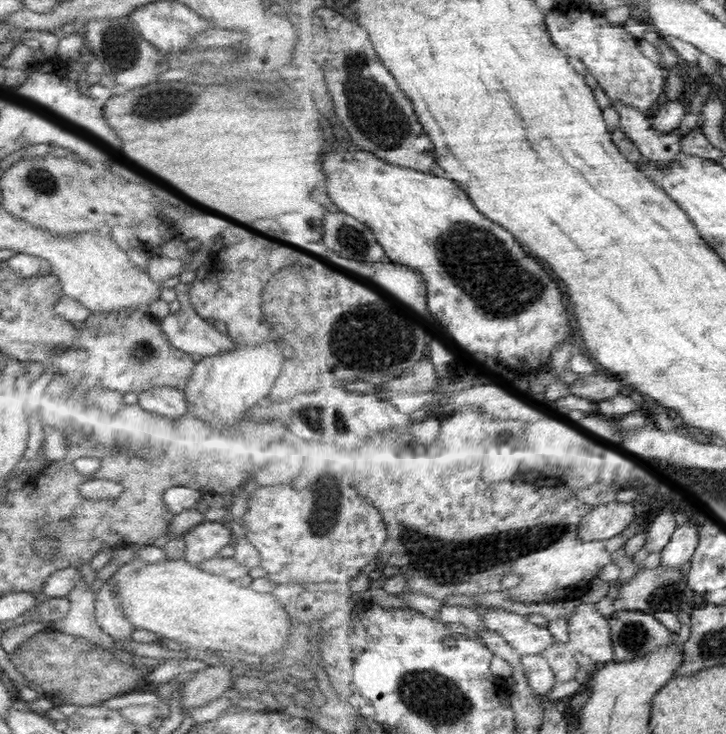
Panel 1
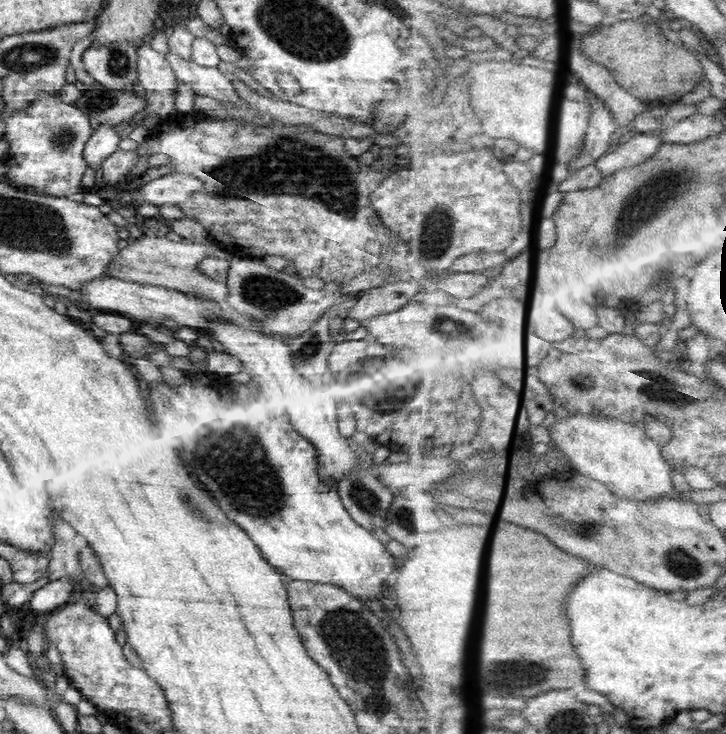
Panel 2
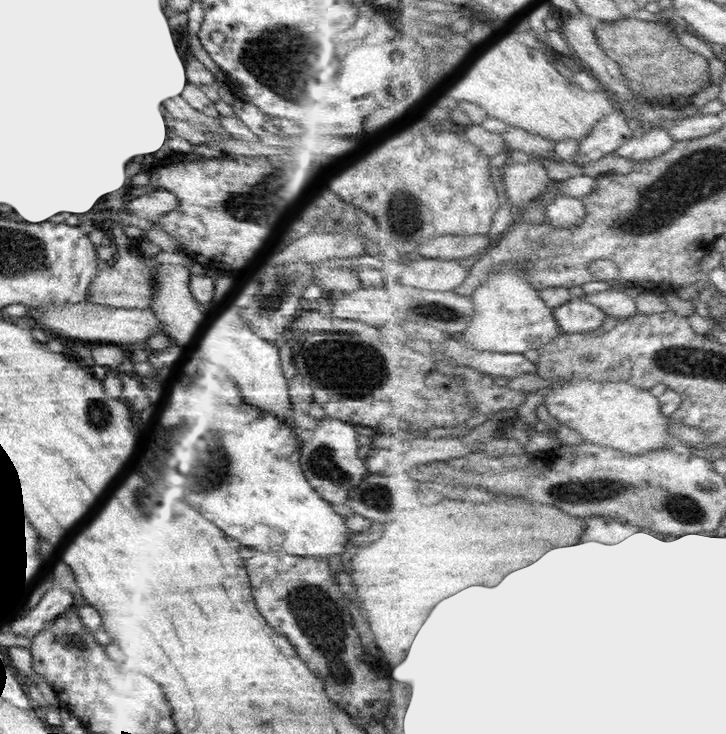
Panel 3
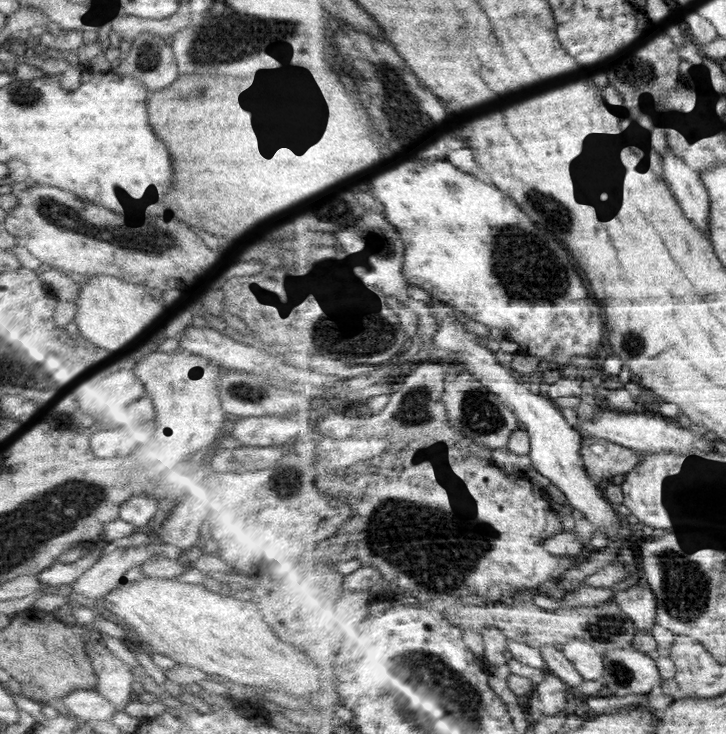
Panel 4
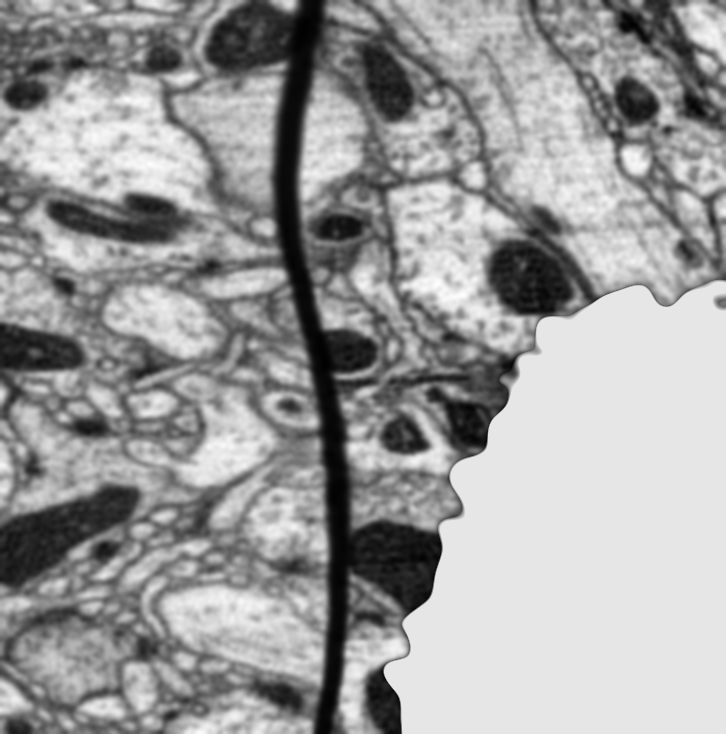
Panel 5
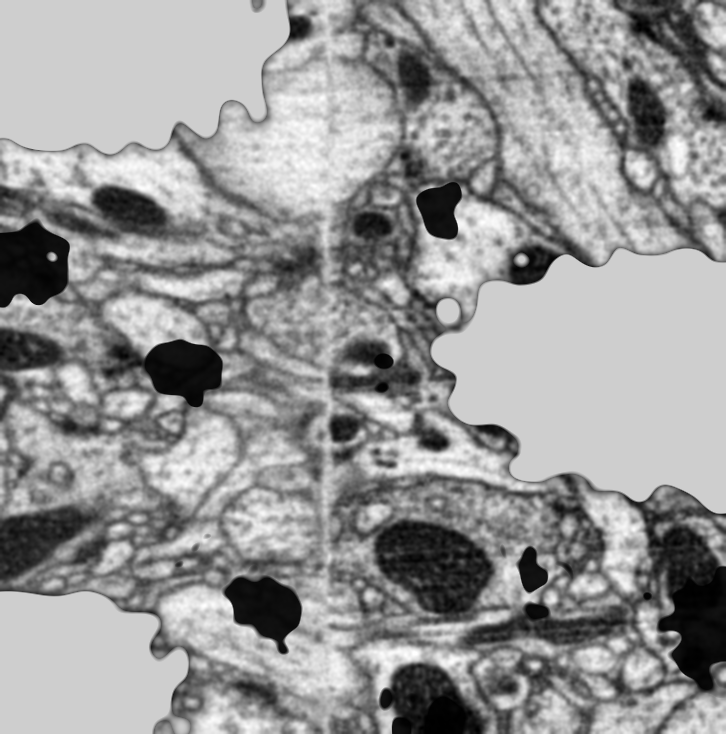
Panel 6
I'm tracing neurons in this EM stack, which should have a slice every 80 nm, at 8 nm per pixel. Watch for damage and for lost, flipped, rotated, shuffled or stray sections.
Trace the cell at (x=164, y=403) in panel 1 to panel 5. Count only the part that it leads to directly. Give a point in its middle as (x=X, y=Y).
(x=158, y=403)

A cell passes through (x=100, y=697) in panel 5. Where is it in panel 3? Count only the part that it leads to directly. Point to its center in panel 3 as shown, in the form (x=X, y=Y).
(x=599, y=6)

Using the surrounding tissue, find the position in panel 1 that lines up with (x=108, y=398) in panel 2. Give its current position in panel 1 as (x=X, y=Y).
(x=625, y=329)

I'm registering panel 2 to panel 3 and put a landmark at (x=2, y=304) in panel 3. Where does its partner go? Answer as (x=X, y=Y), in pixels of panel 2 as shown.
(x=9, y=272)

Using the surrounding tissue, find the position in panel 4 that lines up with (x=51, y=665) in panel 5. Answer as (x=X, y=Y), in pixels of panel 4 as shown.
(x=25, y=660)

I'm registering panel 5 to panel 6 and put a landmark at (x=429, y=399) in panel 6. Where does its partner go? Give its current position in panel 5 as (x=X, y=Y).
(x=406, y=400)

